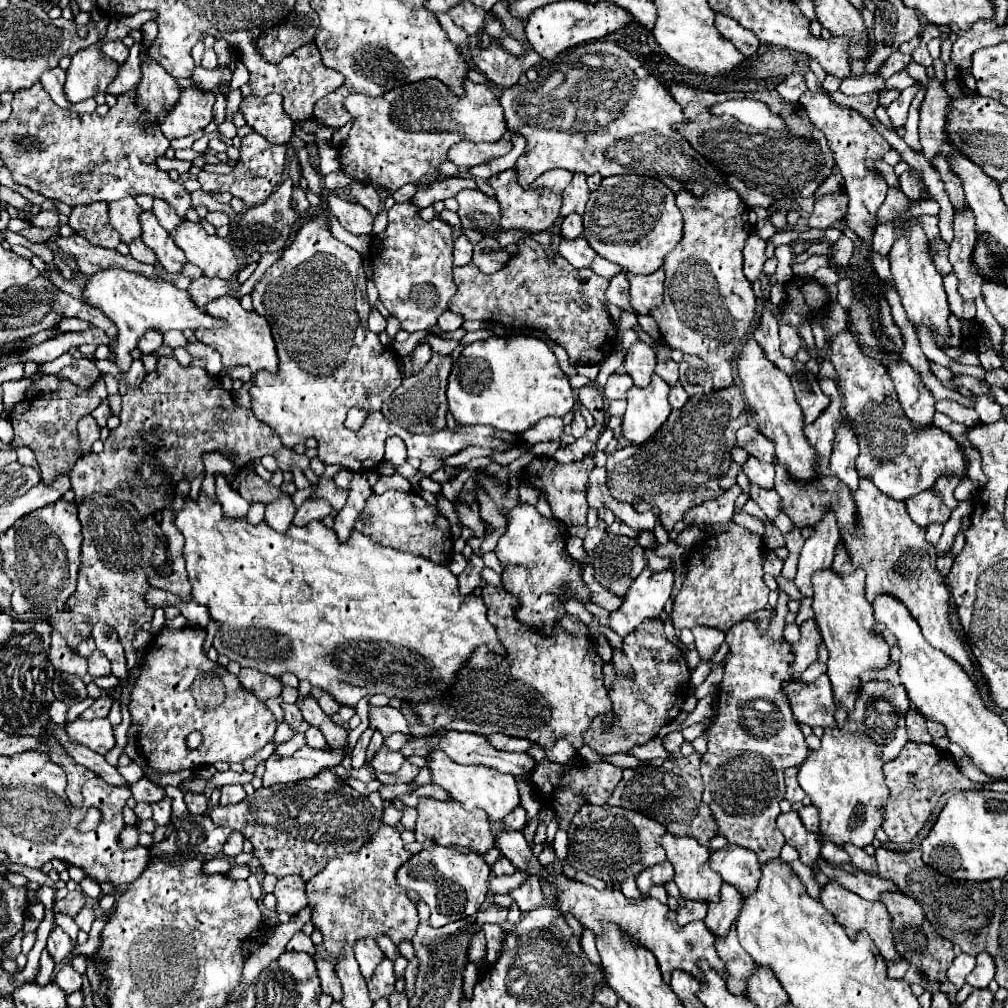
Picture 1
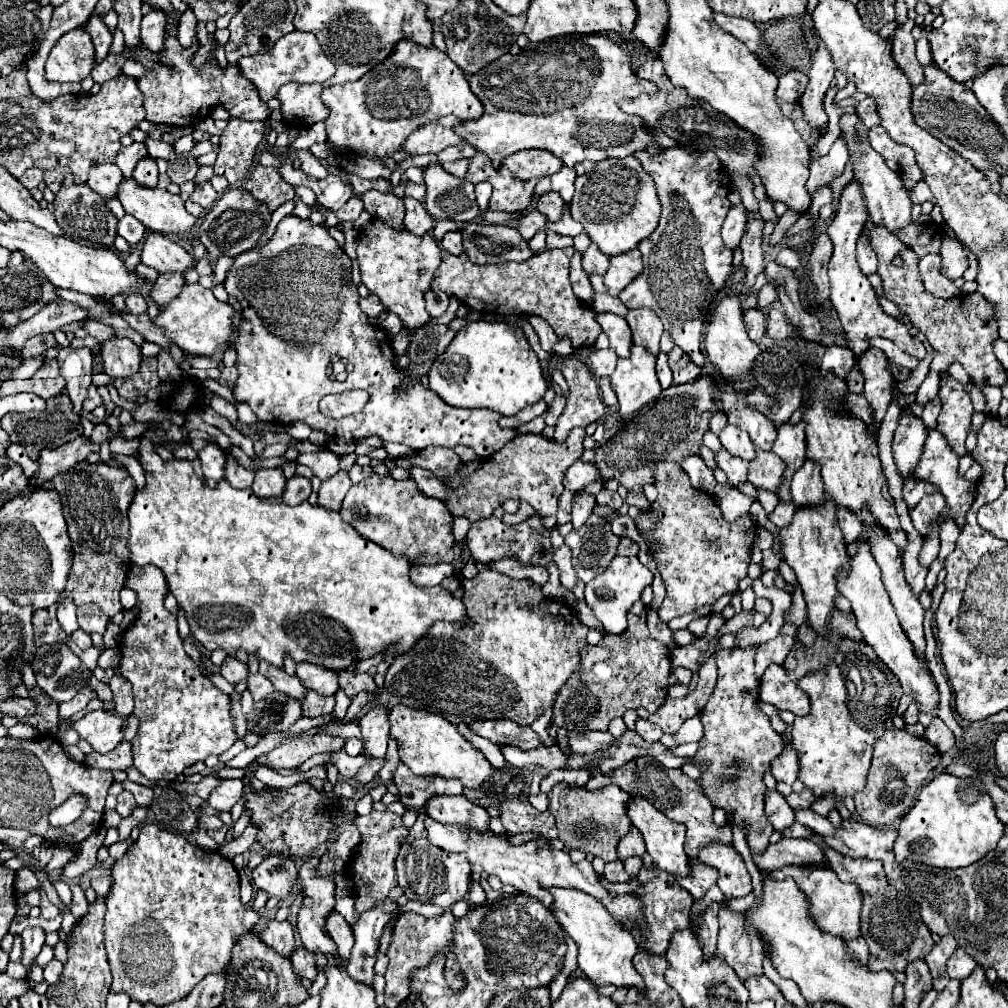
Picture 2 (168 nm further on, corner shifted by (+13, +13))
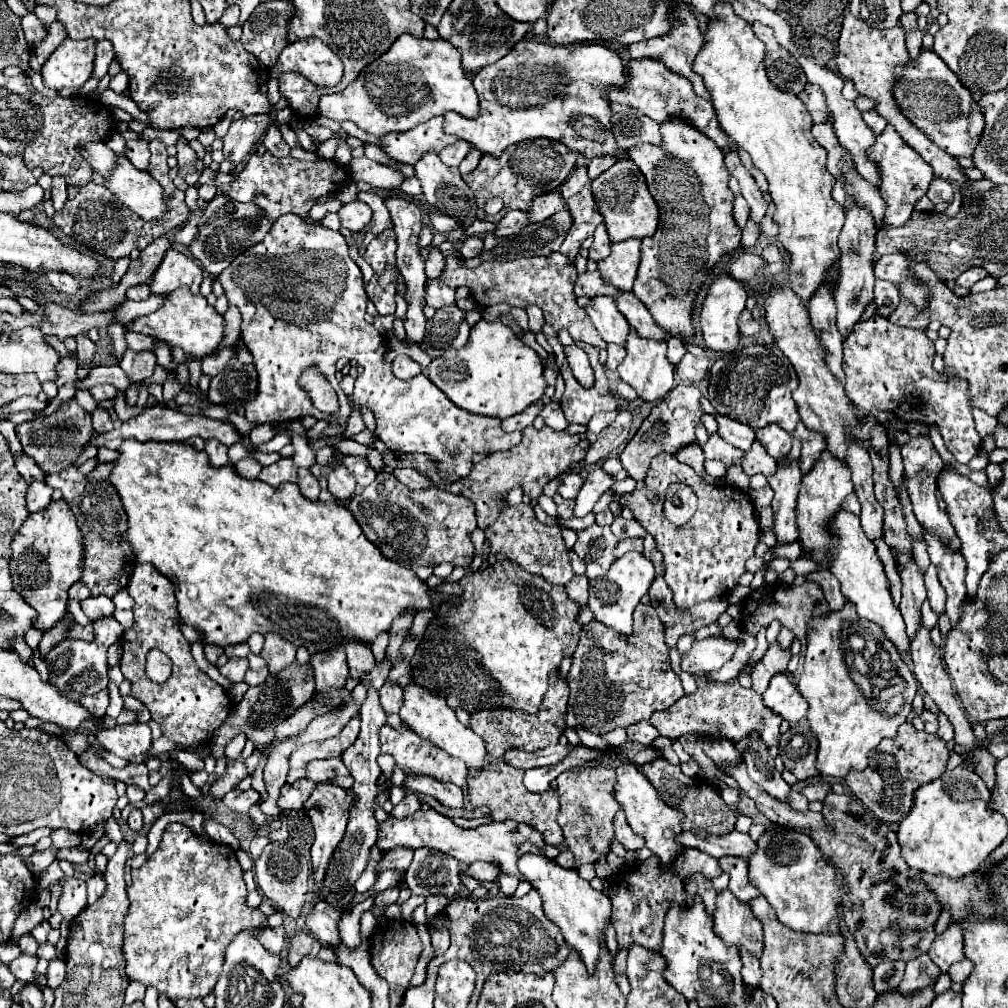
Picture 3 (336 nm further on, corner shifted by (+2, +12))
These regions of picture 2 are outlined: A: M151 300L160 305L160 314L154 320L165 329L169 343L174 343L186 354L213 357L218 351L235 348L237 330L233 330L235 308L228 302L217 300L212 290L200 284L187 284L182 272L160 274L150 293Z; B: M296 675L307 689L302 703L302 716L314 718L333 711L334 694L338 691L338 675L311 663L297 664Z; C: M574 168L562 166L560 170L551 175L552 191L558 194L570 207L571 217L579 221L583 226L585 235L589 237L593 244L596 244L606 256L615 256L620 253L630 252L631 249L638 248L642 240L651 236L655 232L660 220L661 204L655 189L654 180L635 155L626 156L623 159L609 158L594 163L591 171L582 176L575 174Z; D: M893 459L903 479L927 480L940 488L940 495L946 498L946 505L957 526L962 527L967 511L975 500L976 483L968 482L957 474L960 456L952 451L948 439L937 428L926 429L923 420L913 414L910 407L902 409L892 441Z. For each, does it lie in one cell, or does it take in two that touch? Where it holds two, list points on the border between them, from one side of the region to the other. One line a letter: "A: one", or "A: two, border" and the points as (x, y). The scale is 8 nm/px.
A: two, border (185, 282), (179, 293), (161, 306)
B: two, border (307, 690), (314, 690), (323, 696), (330, 695), (332, 697)
C: two, border (577, 175), (573, 183), (572, 196), (568, 203)
D: two, border (926, 429), (922, 451), (917, 465), (913, 469), (914, 477)

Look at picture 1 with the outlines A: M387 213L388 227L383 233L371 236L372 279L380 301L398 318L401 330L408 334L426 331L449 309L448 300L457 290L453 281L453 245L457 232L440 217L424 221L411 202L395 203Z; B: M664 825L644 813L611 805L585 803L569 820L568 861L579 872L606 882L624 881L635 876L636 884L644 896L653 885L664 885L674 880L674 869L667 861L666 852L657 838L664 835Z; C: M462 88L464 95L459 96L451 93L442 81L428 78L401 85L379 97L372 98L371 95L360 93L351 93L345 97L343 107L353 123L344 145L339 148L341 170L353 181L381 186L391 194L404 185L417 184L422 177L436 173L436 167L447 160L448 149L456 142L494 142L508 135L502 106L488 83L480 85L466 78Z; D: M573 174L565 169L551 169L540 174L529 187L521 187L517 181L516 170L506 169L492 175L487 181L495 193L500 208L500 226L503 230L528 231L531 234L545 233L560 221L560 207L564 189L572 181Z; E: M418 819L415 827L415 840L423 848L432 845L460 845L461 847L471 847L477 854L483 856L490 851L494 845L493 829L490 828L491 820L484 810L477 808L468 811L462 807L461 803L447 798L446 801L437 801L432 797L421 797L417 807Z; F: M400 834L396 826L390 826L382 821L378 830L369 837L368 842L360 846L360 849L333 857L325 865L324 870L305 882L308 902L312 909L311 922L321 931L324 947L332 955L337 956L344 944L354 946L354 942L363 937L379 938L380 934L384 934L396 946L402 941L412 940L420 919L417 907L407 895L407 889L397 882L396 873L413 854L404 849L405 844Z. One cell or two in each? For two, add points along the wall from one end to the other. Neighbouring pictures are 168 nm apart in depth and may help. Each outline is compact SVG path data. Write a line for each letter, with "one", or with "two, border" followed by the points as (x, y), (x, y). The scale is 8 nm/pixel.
A: one
B: two, border (666, 861), (663, 860), (647, 866), (635, 876)
C: one
D: one
E: one
F: one

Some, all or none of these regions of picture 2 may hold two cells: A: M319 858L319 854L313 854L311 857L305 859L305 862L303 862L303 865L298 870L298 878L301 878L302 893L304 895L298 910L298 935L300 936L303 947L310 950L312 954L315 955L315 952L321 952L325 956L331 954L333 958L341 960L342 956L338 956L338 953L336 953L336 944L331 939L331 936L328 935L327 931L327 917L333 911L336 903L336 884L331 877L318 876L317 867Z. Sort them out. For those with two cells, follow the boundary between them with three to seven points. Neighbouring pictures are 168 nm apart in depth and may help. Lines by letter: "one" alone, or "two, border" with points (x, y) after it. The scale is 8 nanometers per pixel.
A: one

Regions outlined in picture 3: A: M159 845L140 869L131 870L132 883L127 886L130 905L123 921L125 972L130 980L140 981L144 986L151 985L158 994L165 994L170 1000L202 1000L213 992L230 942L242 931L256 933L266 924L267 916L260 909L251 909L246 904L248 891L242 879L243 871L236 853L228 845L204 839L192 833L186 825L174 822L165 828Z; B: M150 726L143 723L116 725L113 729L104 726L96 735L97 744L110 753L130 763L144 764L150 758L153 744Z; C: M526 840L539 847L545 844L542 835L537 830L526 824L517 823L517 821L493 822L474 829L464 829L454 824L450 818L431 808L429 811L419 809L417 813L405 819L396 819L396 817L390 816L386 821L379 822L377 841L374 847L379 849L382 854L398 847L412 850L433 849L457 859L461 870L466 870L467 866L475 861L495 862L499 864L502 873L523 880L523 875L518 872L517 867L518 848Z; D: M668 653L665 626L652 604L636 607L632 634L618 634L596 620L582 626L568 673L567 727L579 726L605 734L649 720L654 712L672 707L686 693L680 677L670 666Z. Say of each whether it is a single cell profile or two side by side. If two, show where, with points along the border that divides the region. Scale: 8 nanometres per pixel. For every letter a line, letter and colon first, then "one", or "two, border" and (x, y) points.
A: one
B: one
C: one
D: one

